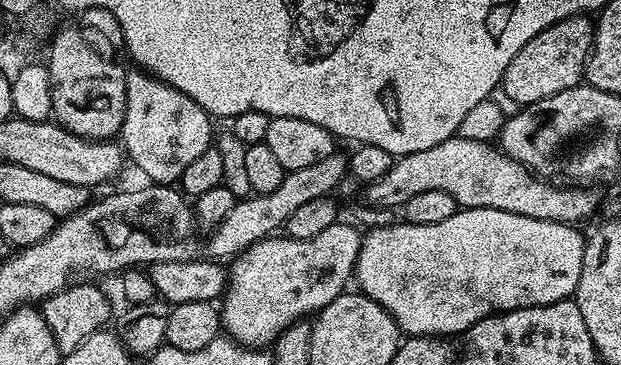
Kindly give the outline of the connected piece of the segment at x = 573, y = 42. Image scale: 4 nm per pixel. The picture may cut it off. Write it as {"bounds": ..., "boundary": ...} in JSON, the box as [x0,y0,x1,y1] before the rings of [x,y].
{"bounds":[501,16,595,107],"boundary":[[[590,16],[561,19],[541,31],[541,35],[533,35],[533,39],[513,55],[509,67],[505,67],[501,86],[518,107],[549,99],[549,95],[557,95],[557,91],[569,91],[584,80],[594,41],[595,27]]]}

